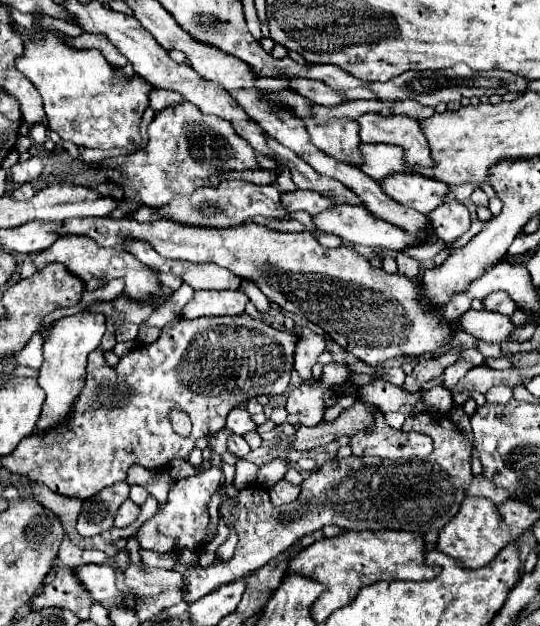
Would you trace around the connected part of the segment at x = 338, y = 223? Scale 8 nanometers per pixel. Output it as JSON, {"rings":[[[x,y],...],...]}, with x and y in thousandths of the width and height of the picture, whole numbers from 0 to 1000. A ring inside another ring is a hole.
{"rings":[[[620,329],[606,339],[591,339],[580,345],[580,364],[591,374],[620,374],[646,390],[687,393],[687,396],[717,396],[717,399],[731,399],[731,403],[750,399],[754,390],[780,390],[776,383],[761,380],[743,364],[735,364],[713,351],[694,348],[687,339],[680,339],[680,332],[669,332],[669,329]]]}

